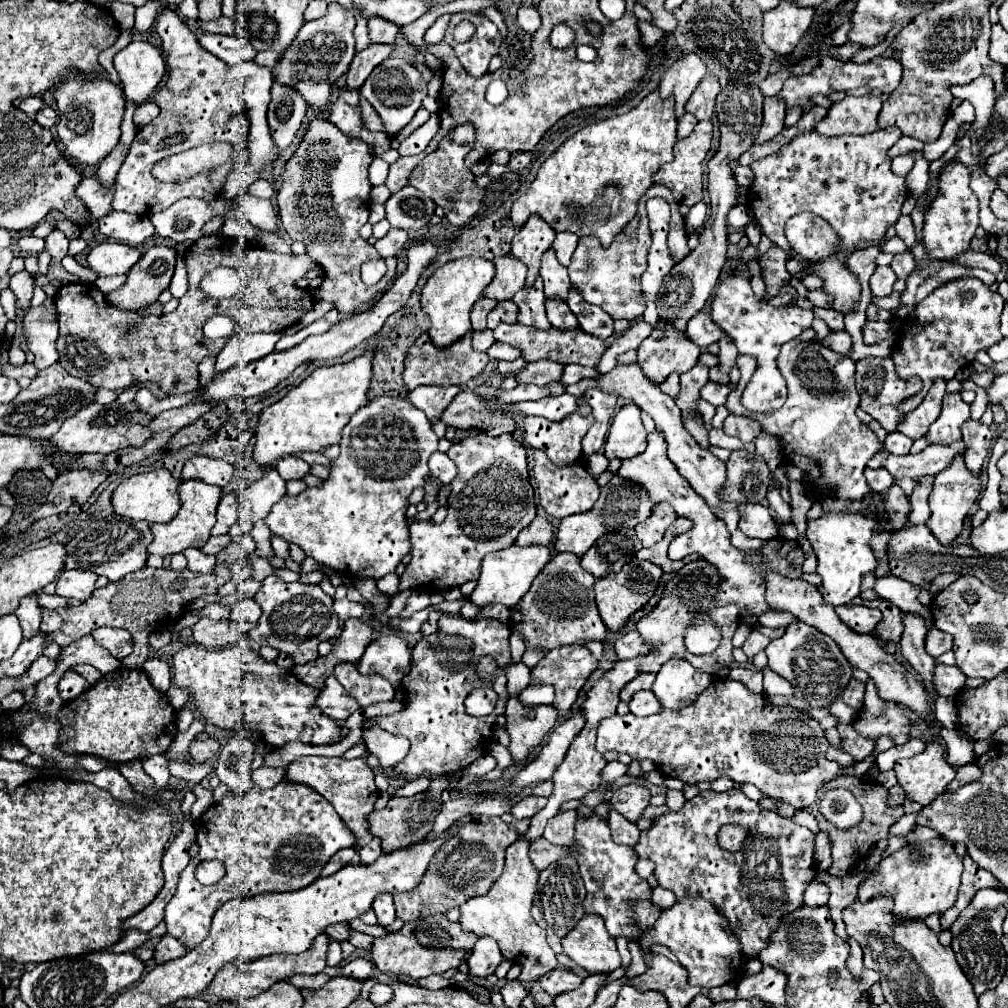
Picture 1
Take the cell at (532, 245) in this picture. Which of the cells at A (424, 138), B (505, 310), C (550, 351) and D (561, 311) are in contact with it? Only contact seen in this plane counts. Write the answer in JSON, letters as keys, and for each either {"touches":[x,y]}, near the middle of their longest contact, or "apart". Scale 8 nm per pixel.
{"A":"apart","B":"apart","C":"apart","D":"apart"}

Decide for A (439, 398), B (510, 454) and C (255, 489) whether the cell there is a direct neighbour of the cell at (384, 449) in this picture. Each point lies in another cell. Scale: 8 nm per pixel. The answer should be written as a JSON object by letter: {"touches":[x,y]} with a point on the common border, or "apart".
{"A":{"touches":[419,409]},"B":{"touches":[409,537]},"C":{"touches":[272,507]}}

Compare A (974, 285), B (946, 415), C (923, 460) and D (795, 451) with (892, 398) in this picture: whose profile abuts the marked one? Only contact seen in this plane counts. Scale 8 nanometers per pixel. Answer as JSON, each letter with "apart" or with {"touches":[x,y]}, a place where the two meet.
{"A":{"touches":[895,368]},"B":"apart","C":"apart","D":{"touches":[855,379]}}

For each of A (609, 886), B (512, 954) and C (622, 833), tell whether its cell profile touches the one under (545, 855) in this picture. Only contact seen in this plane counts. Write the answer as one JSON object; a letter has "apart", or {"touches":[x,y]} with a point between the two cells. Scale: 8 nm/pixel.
{"A":{"touches":[577,850]},"B":{"touches":[531,859]},"C":"apart"}

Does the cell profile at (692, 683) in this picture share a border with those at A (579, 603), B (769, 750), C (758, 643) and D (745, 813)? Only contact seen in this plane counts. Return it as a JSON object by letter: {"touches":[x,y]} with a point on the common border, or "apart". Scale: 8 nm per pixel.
{"A":"apart","B":{"touches":[693,699]},"C":"apart","D":"apart"}

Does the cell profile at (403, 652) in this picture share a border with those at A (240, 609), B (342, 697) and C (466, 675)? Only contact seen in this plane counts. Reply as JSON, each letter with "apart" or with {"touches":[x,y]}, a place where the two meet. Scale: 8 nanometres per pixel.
{"A":"apart","B":"apart","C":{"touches":[409,668]}}

